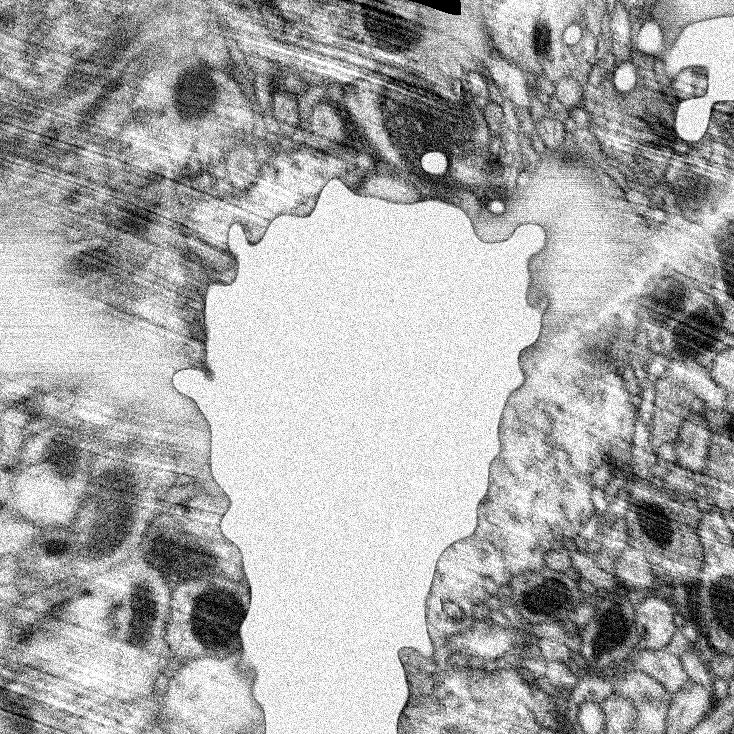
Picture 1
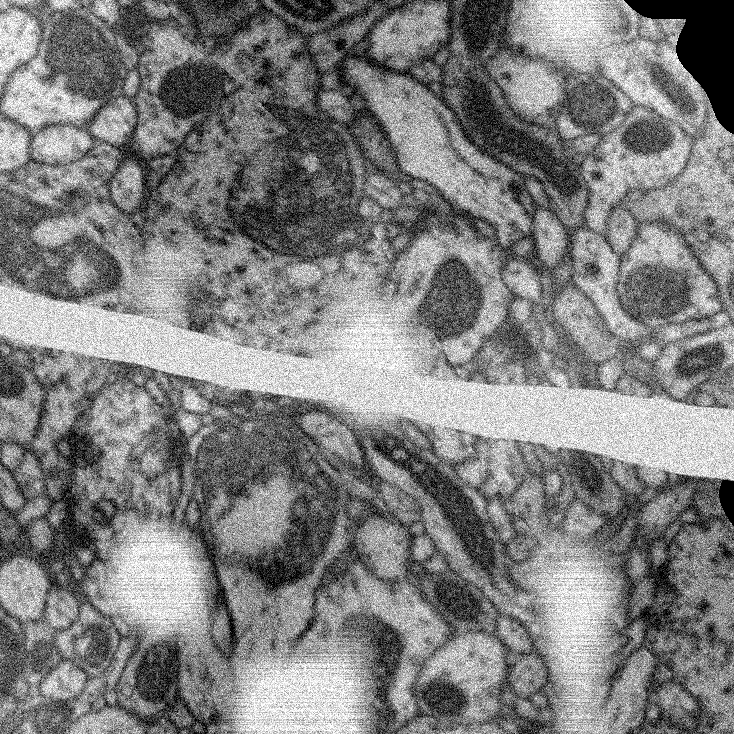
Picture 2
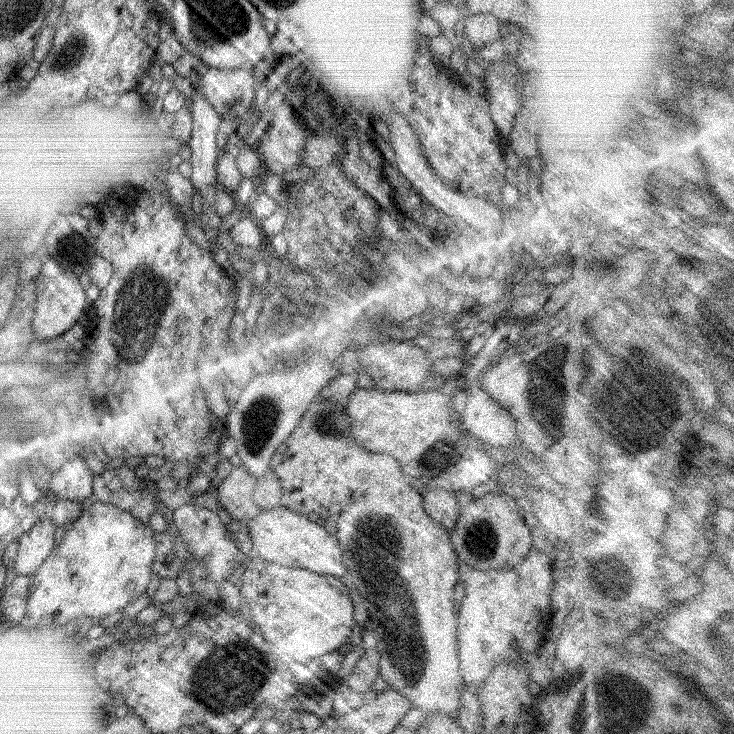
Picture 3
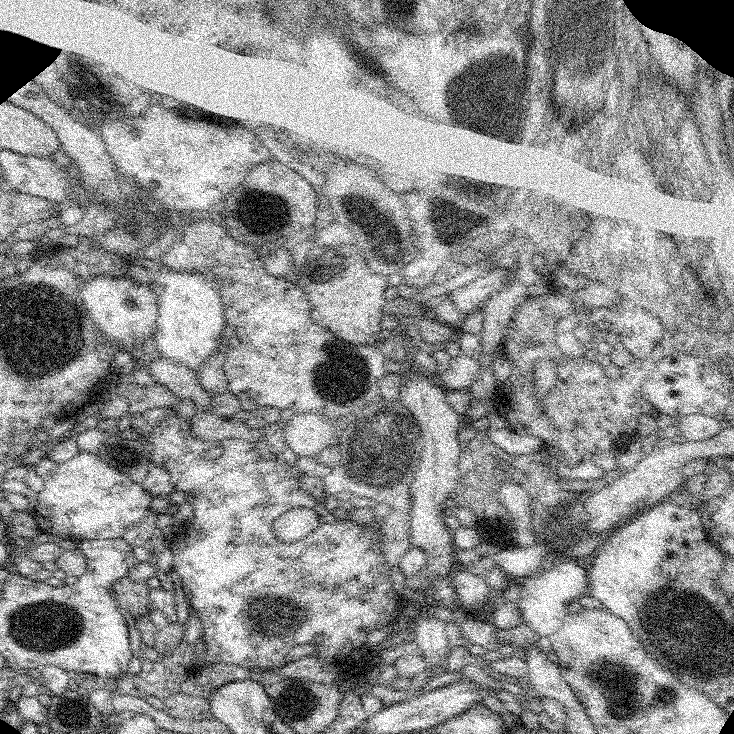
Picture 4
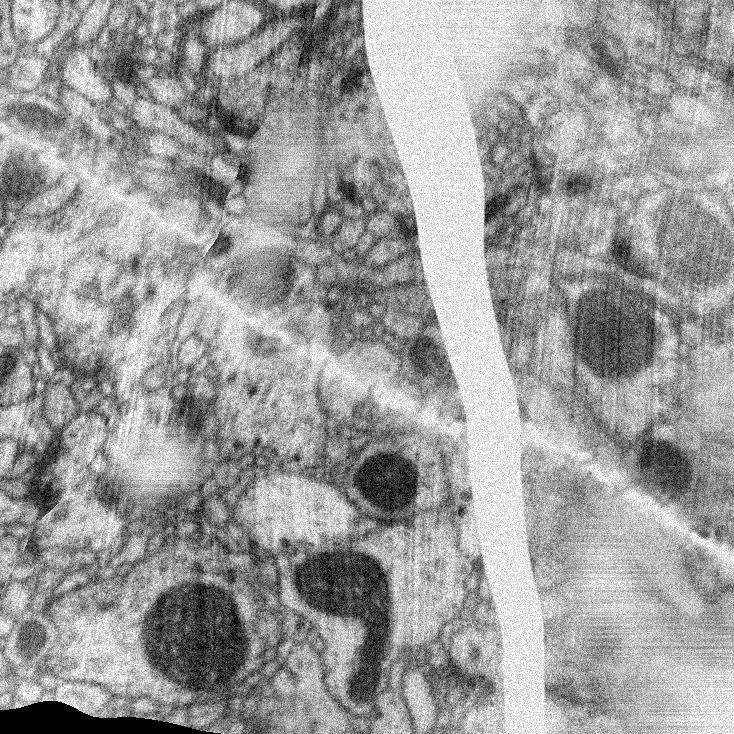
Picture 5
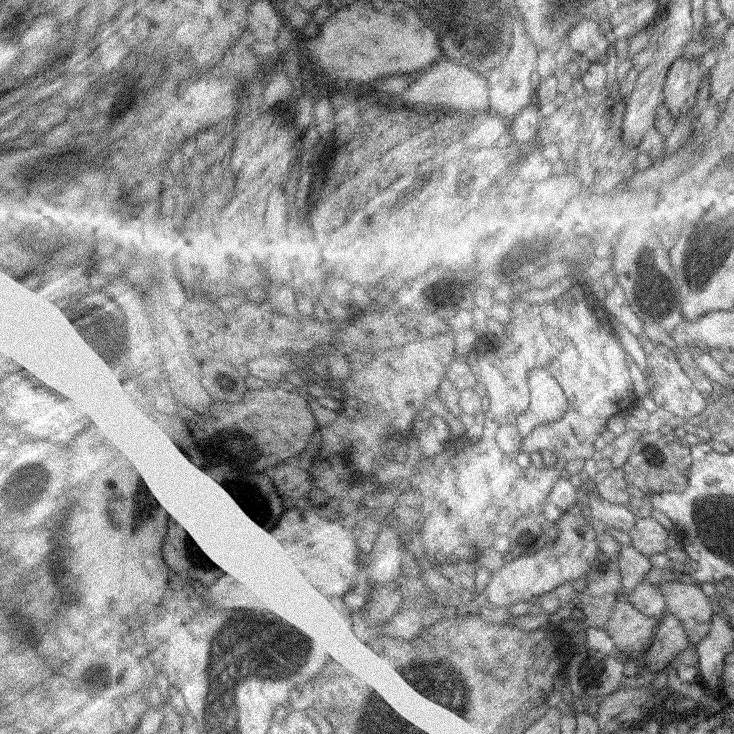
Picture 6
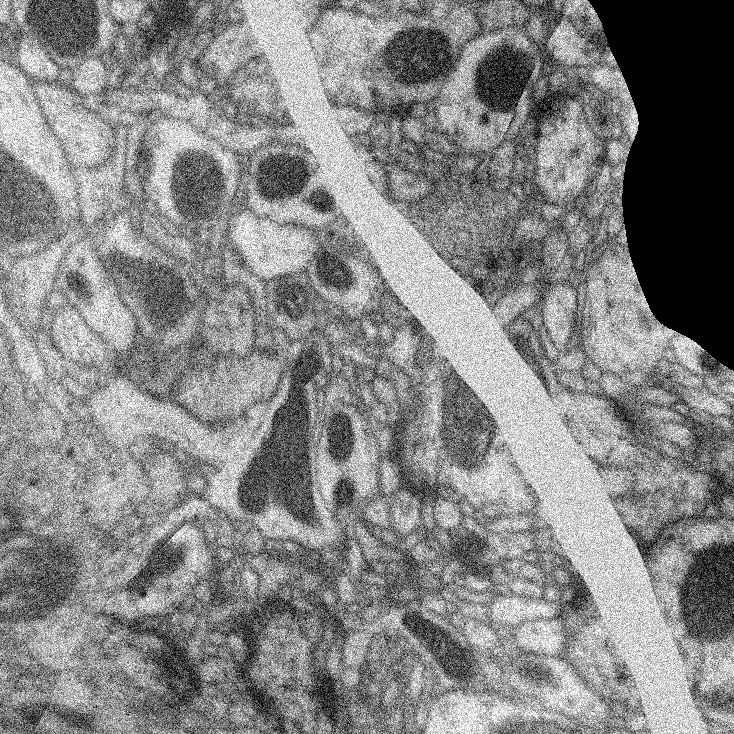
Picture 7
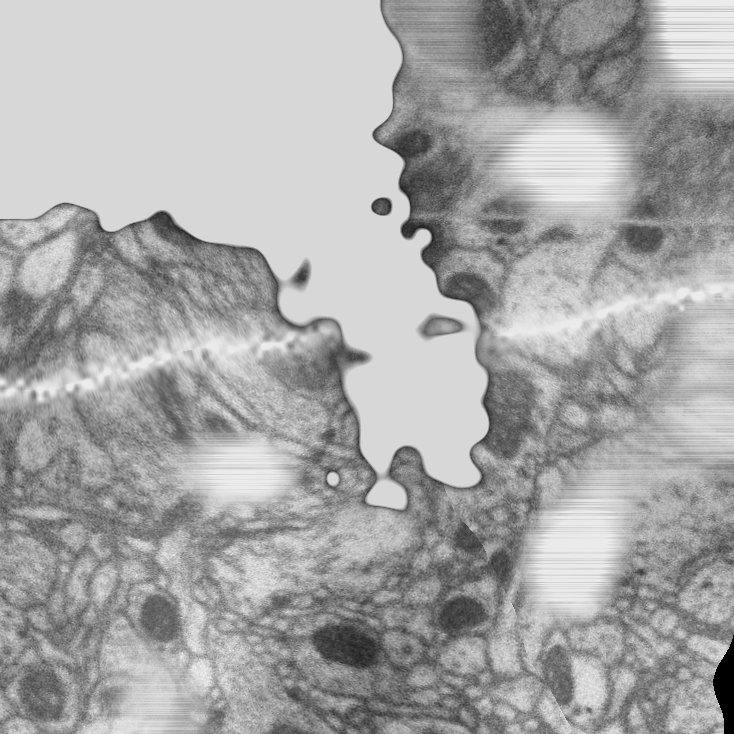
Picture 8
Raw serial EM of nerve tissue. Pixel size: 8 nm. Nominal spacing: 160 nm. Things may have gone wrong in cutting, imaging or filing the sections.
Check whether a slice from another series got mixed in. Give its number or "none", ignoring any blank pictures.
2

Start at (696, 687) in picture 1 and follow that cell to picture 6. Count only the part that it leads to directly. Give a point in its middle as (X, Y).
(671, 640)

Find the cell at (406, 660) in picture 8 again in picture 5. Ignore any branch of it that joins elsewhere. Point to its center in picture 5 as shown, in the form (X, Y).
(59, 405)

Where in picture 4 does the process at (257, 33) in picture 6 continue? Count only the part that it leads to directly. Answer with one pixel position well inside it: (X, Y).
(695, 429)

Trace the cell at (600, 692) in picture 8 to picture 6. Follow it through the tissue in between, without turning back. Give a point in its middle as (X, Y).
(646, 596)

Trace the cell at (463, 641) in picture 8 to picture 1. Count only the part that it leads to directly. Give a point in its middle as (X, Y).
(655, 624)

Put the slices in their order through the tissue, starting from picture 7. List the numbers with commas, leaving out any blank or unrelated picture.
7, 3, 4, 5, 6, 1, 8

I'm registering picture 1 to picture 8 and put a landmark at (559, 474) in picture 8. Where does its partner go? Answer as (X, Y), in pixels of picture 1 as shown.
(435, 692)

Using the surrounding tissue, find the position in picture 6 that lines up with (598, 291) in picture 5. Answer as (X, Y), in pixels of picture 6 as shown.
(114, 309)

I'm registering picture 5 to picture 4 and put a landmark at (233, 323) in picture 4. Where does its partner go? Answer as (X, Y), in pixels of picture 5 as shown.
(262, 466)

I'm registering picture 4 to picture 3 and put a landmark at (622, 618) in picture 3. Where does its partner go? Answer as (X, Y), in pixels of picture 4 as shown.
(256, 1)

